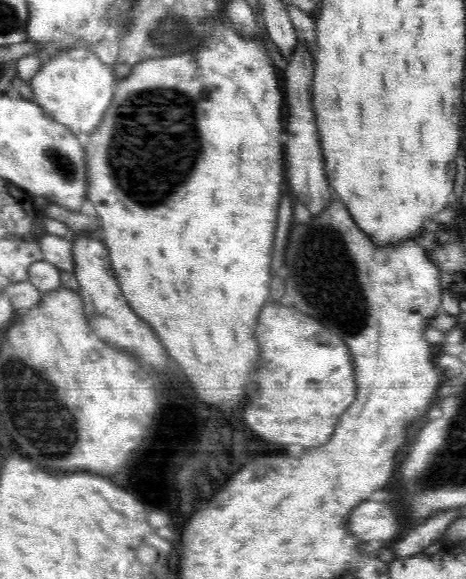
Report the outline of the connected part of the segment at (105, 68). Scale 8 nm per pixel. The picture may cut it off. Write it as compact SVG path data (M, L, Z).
M78 46L44 61L28 86L32 89L30 100L77 135L92 134L100 126L106 108L112 104L117 81L111 66L104 64L89 48Z

